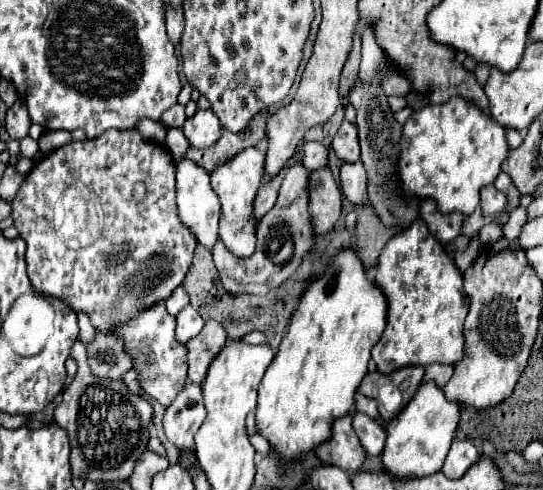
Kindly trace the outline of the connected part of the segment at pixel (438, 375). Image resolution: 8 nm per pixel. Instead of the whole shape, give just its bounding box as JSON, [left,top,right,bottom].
[423,365,453,387]

